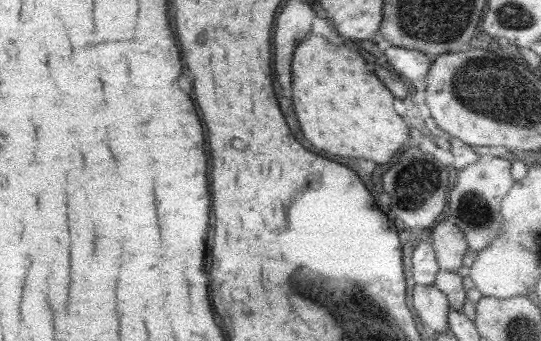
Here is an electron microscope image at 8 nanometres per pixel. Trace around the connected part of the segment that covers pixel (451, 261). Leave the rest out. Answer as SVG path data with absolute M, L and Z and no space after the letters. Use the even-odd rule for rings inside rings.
M449 218L433 225L428 239L439 269L456 272L468 248L462 231Z

